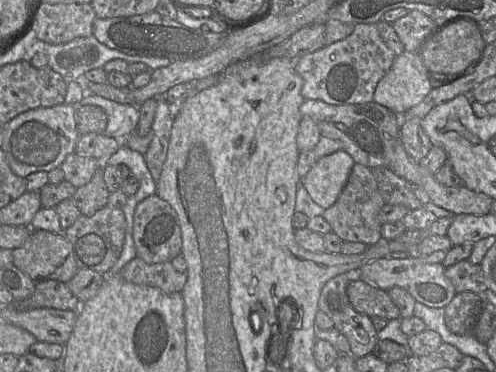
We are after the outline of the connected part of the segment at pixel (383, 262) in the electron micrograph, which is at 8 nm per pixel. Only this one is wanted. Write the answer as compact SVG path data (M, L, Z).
M420 256L406 258L381 258L360 268L356 276L380 289L387 291L400 287L408 291L417 302L432 308L445 308L457 294L445 275L446 268L441 263L425 263Z

